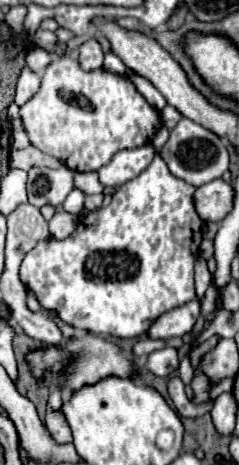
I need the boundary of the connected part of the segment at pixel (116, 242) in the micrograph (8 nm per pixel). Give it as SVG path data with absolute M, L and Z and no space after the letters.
M155 156L147 170L117 188L107 206L85 214L69 238L55 240L51 236L39 242L21 264L21 282L35 292L45 310L57 310L61 320L77 330L113 338L139 338L153 320L195 296L193 266L203 240L203 224L193 204L193 192L195 186L171 176L167 164Z

